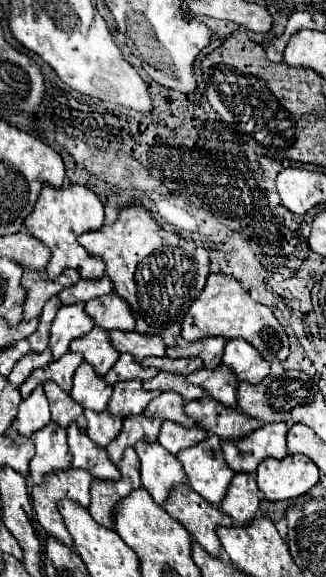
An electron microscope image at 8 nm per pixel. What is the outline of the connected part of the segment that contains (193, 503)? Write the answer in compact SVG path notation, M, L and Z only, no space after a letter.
M177 485L169 499L165 501L163 509L181 521L185 529L195 537L195 541L211 555L219 555L221 543L215 533L219 525L233 525L233 519L229 519L217 505L209 505L201 495L197 495L187 485Z

